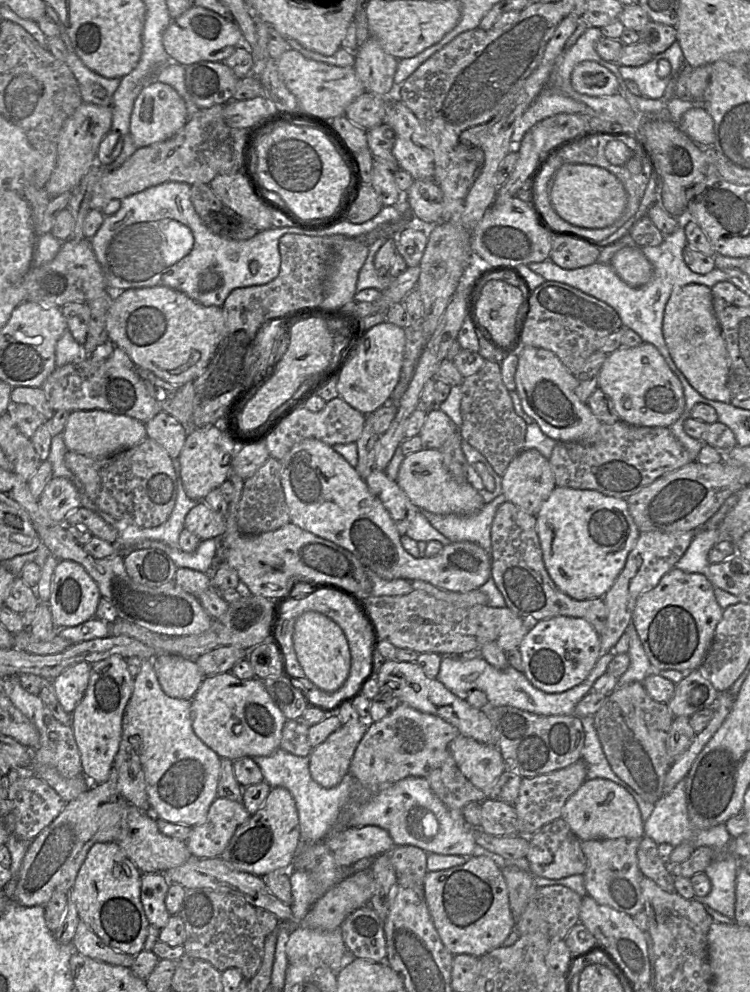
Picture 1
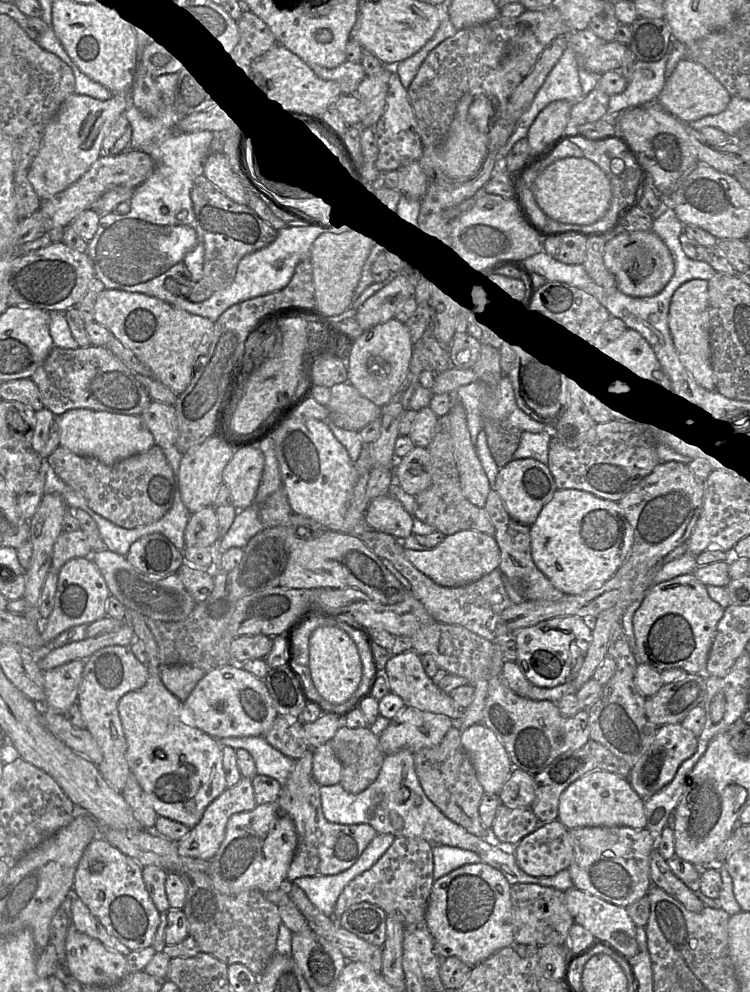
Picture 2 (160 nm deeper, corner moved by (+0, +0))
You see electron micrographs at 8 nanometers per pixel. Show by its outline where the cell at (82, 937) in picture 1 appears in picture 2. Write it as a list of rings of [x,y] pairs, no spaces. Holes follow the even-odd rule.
[[[74,893],[71,895],[71,924],[79,932],[99,940],[106,948],[127,956],[129,950],[116,937],[110,935]]]

